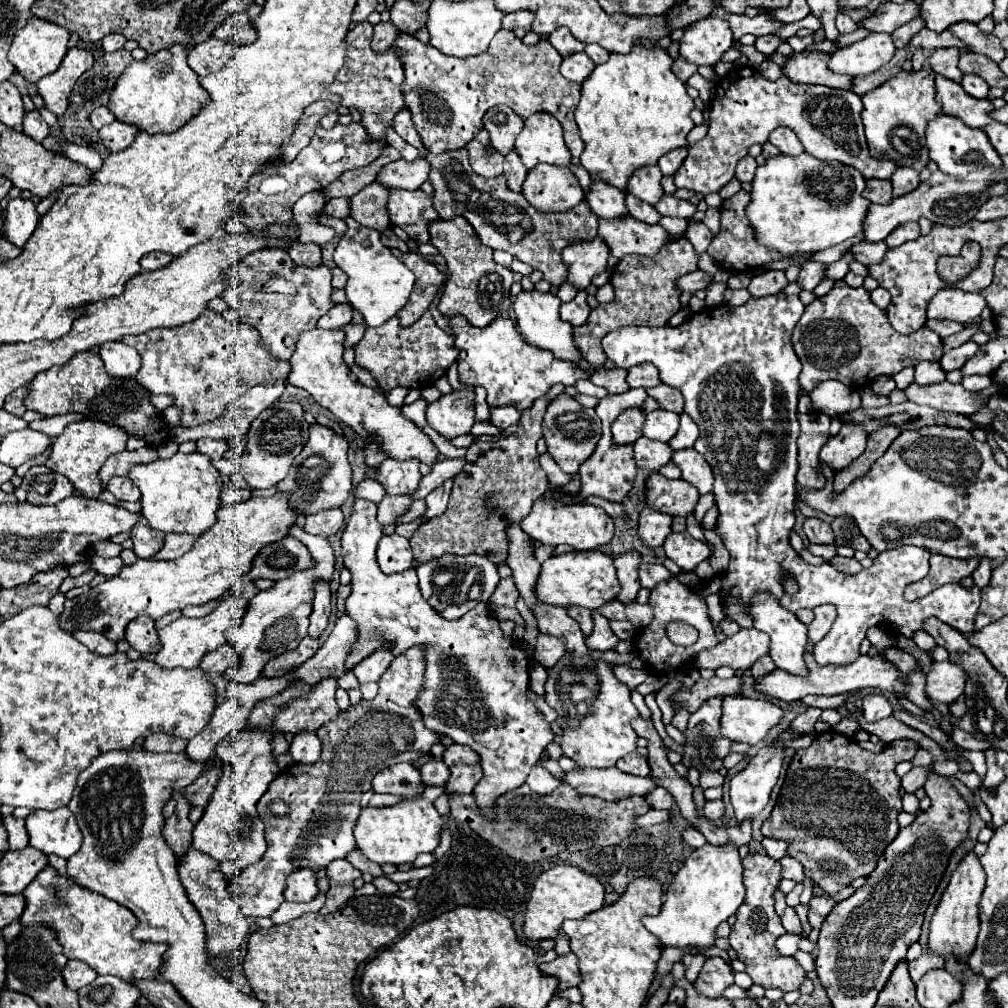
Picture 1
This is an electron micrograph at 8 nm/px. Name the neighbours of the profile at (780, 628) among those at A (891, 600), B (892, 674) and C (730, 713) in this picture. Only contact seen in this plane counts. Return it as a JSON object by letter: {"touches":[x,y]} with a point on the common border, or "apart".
{"A":{"touches":[771,594]},"B":{"touches":[792,672]},"C":"apart"}

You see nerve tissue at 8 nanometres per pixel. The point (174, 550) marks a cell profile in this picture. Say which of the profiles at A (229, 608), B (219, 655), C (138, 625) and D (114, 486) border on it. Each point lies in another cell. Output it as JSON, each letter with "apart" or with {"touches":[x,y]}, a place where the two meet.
{"A":"apart","B":"apart","C":"apart","D":"apart"}

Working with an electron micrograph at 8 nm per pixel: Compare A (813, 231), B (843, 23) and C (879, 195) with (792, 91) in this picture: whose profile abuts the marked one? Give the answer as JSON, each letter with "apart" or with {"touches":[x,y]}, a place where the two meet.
{"A":{"touches":[839,162]},"B":"apart","C":{"touches":[878,179]}}

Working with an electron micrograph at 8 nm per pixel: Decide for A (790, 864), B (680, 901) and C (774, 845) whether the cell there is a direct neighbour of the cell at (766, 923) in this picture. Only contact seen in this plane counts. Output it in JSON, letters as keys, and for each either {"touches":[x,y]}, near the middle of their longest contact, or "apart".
{"A":{"touches":[780,869]},"B":{"touches":[744,885]},"C":{"touches":[771,857]}}

